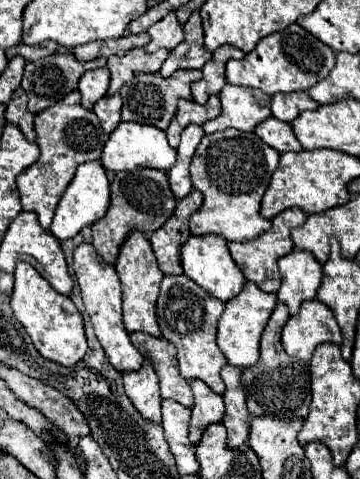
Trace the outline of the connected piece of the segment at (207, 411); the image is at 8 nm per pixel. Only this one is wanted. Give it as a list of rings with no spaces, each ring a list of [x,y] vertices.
[[[191,380],[191,390],[195,394],[195,402],[191,406],[191,426],[189,426],[189,440],[199,444],[203,430],[209,424],[221,422],[223,418],[223,398],[215,394],[205,382]]]

